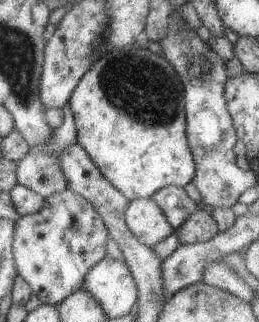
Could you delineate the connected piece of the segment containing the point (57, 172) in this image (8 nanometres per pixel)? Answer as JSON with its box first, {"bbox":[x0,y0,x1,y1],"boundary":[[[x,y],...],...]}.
{"bbox":[17,102,79,198],"boundary":[[[68,102],[63,110],[65,113],[65,122],[54,136],[52,136],[50,144],[38,144],[38,146],[30,147],[28,155],[24,156],[24,159],[17,163],[19,184],[34,190],[34,192],[40,194],[43,198],[48,198],[70,189],[68,178],[64,174],[64,168],[60,166],[60,154],[64,154],[68,148],[72,148],[74,144],[79,143],[79,133],[71,102]]]}

